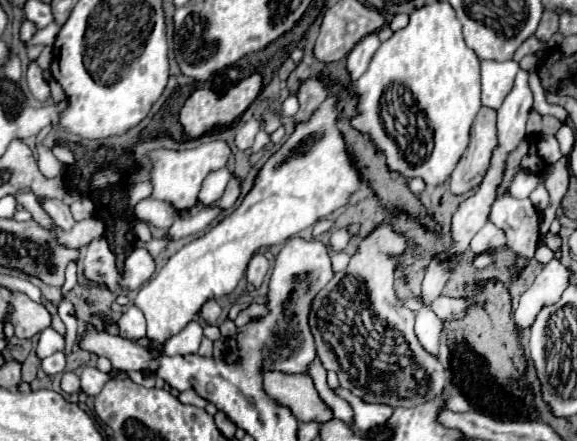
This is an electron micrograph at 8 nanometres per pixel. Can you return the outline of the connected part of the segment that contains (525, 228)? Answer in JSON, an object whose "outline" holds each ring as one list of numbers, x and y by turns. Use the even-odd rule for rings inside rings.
{"outline":[[505,193,491,205,489,221,505,233,507,251,517,255,509,265,509,281,513,285,517,283,519,273,533,259,539,245,539,211,529,199,513,199,509,193]]}

